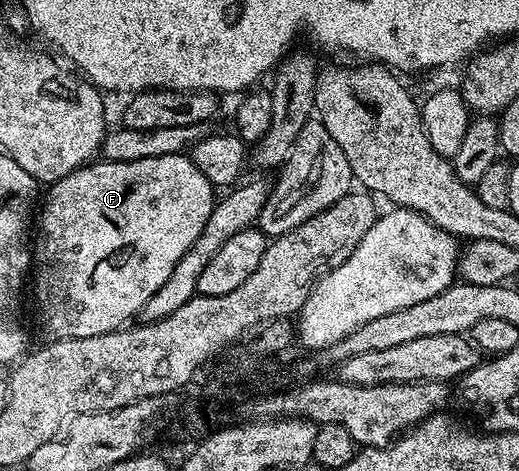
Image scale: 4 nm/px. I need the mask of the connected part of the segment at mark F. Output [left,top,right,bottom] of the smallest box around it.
[31,154,215,339]

